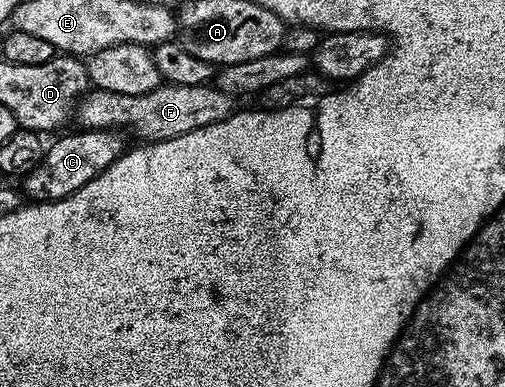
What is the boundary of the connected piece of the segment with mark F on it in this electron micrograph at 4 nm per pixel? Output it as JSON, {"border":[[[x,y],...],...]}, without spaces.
{"border":[[[160,84],[160,86],[153,92],[145,92],[141,96],[121,96],[117,92],[105,92],[104,90],[92,89],[90,92],[83,95],[78,107],[77,107],[77,118],[80,118],[82,129],[84,130],[114,130],[116,132],[128,132],[132,130],[133,133],[139,137],[139,140],[146,140],[148,143],[160,142],[161,140],[169,140],[173,136],[185,136],[185,132],[193,132],[197,128],[209,128],[211,124],[217,124],[236,113],[237,110],[236,99],[232,98],[231,95],[225,94],[218,90],[218,87],[213,84],[206,86],[172,86],[170,84]]]}

